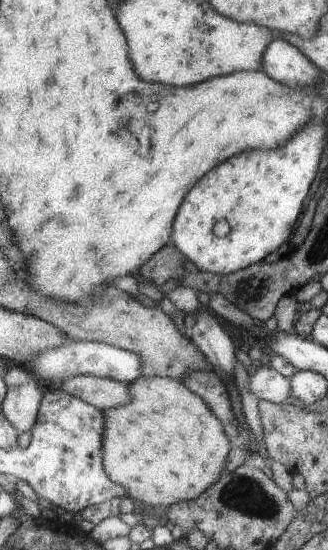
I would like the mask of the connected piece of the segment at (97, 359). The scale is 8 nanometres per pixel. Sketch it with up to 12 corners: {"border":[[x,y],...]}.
{"border":[[70,339],[27,367],[40,379],[141,377],[139,354]]}

